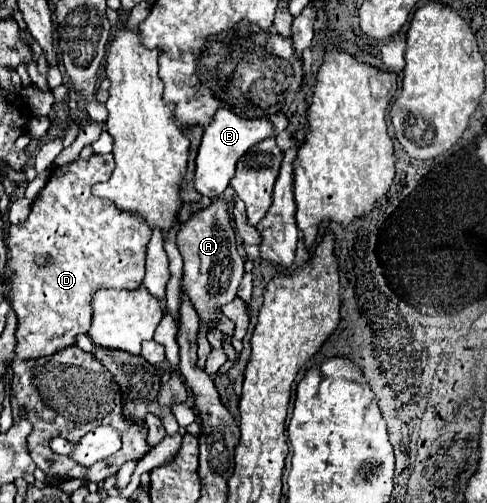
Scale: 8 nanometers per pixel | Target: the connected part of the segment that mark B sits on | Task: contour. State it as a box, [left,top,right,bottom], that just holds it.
[193,108,273,198]

